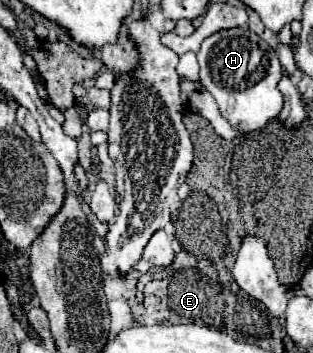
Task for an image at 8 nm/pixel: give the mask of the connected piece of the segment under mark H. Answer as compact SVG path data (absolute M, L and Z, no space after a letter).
M235 27L209 35L197 51L197 61L201 67L199 81L215 97L221 115L241 133L251 133L265 127L279 115L283 107L283 95L277 91L277 83L281 79L281 63L273 47L261 47L259 43L261 41L257 33L249 31L247 27Z

